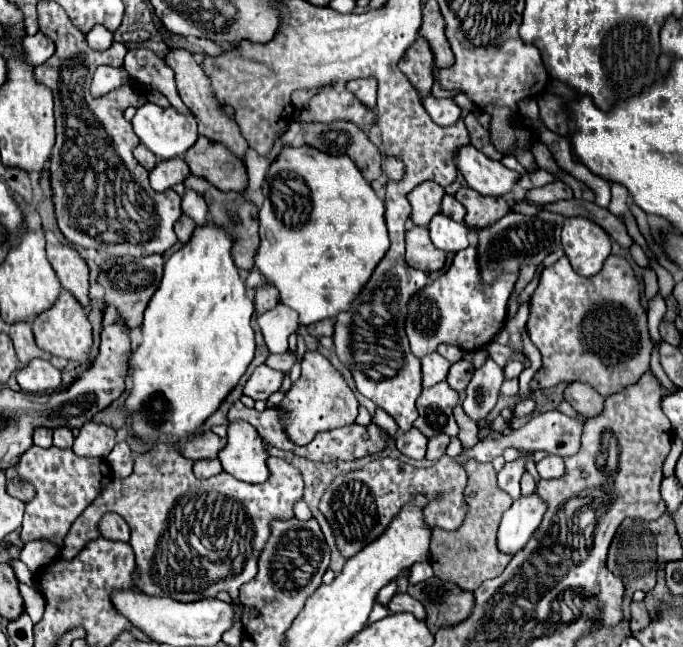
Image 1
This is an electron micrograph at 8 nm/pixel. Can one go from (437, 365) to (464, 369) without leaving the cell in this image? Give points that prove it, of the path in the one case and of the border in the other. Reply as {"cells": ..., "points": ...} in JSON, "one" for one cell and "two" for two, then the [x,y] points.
{"cells":"two","points":[[446,381],[451,363]]}

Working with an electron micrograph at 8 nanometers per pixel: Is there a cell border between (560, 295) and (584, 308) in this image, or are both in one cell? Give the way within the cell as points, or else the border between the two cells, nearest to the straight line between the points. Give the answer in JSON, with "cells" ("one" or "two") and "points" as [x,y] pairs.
{"cells":"one","points":[[577,303]]}

